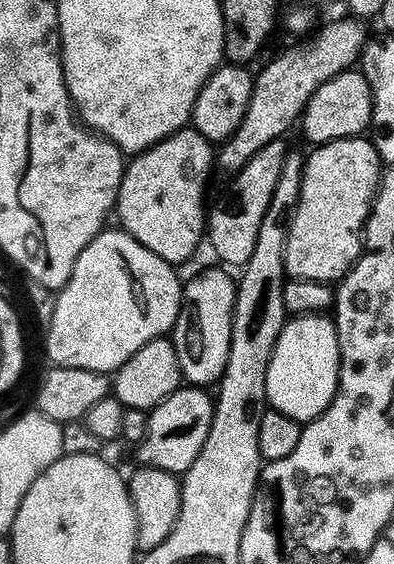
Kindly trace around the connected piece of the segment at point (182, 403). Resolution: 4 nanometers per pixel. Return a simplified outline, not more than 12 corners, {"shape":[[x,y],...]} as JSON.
{"shape":[[187,384],[148,413],[142,465],[182,476],[209,436],[206,389]]}

